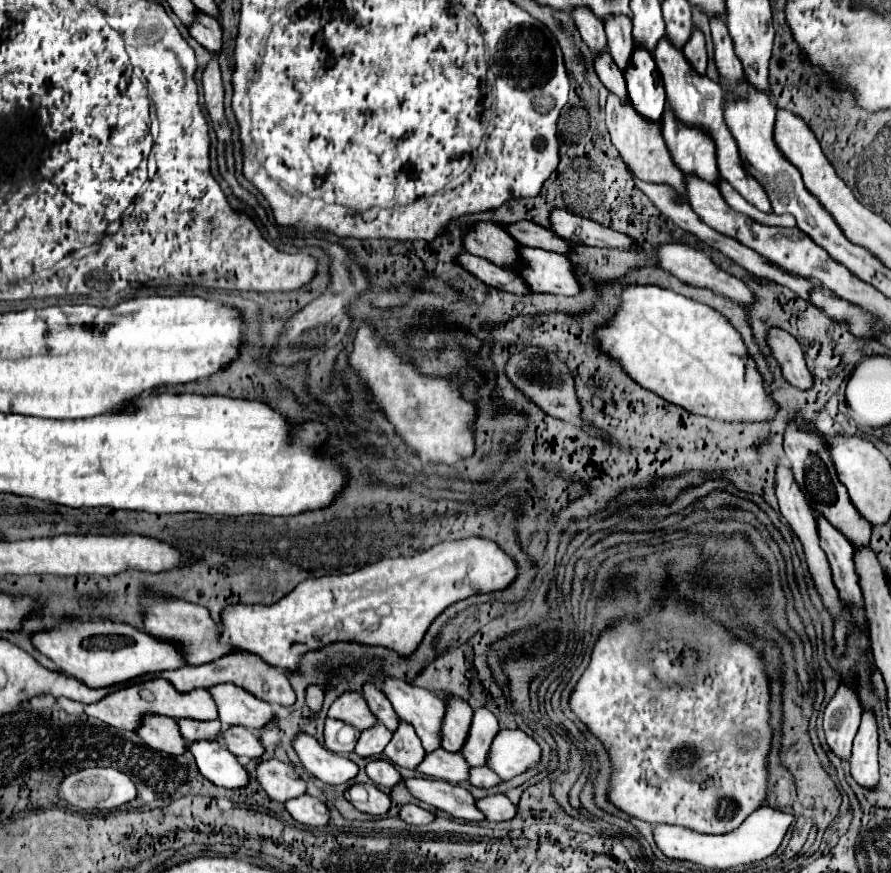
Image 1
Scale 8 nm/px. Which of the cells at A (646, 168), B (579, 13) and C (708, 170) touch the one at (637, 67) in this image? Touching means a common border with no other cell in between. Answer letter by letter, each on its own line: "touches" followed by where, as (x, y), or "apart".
A: touches (641, 114)
B: apart
C: touches (662, 114)

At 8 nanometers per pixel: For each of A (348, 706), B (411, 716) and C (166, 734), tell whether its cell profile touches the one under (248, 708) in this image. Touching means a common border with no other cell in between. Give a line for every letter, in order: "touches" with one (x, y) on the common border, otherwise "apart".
A: apart
B: apart
C: apart

